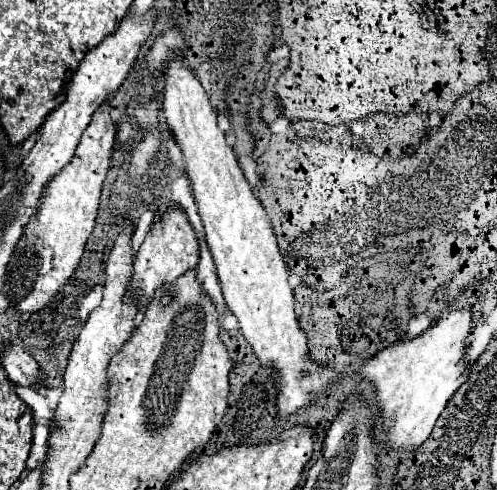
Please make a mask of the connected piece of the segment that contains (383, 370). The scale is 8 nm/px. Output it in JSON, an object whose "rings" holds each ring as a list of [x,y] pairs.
{"rings":[[[465,307],[451,311],[415,339],[397,341],[363,363],[361,375],[367,377],[377,389],[391,449],[413,451],[429,437],[437,417],[443,413],[447,401],[459,389],[471,369],[465,359],[465,345],[471,333],[473,309]]]}

